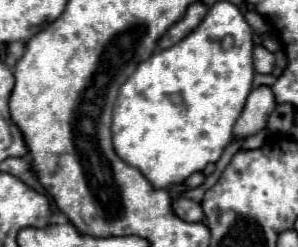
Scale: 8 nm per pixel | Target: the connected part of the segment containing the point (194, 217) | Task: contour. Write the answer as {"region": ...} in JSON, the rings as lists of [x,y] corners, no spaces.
{"region":[[[177,197],[177,199],[171,203],[171,207],[173,207],[173,213],[175,213],[179,219],[187,221],[187,223],[193,223],[193,221],[201,221],[201,219],[203,219],[201,205],[195,203],[193,199]]]}

